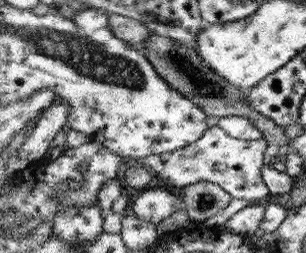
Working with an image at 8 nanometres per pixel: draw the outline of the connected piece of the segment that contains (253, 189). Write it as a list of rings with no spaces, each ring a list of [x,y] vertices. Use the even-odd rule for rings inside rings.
[[[216,125],[211,127],[200,141],[187,148],[148,156],[144,159],[135,159],[130,156],[123,156],[123,159],[124,165],[126,163],[146,165],[156,174],[161,184],[179,191],[202,181],[210,181],[216,183],[233,198],[256,199],[269,194],[261,175],[262,166],[264,166],[263,155],[267,146],[267,140],[263,136],[257,140],[234,139]]]

